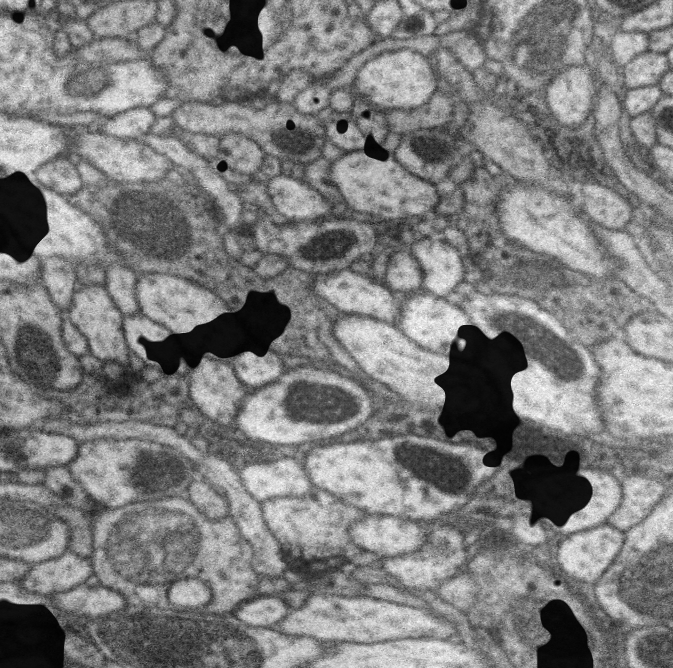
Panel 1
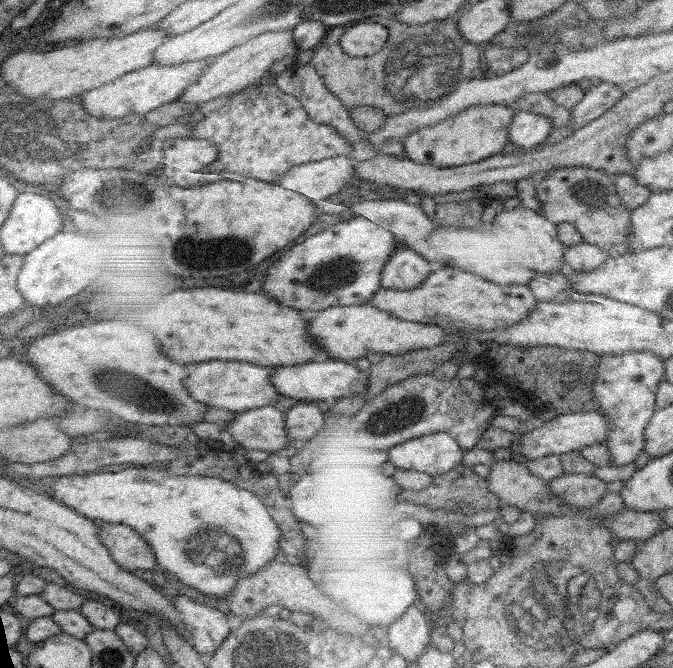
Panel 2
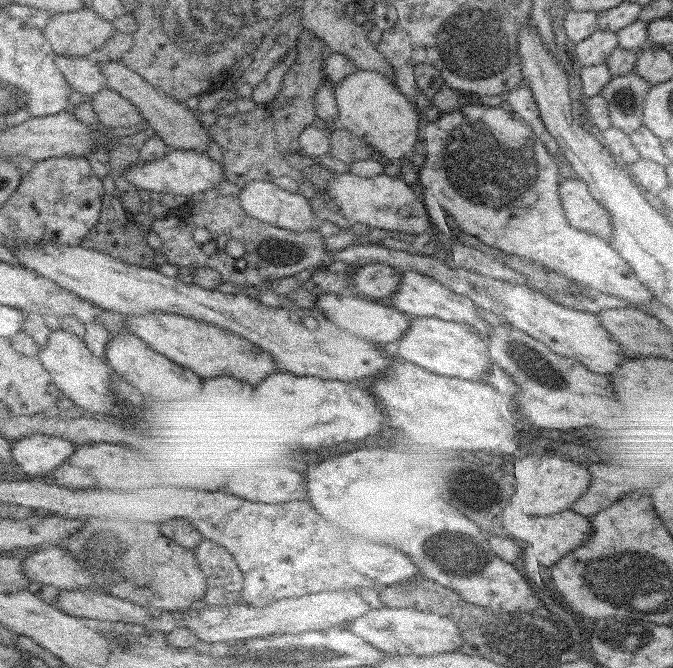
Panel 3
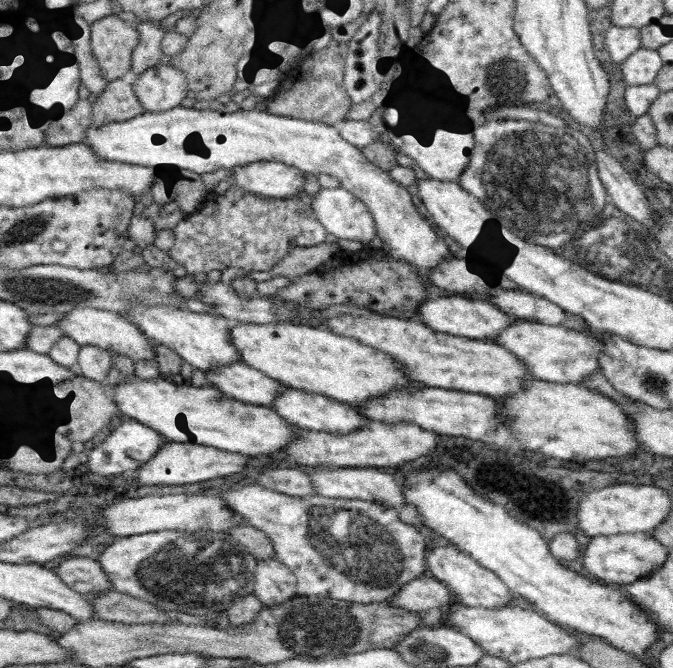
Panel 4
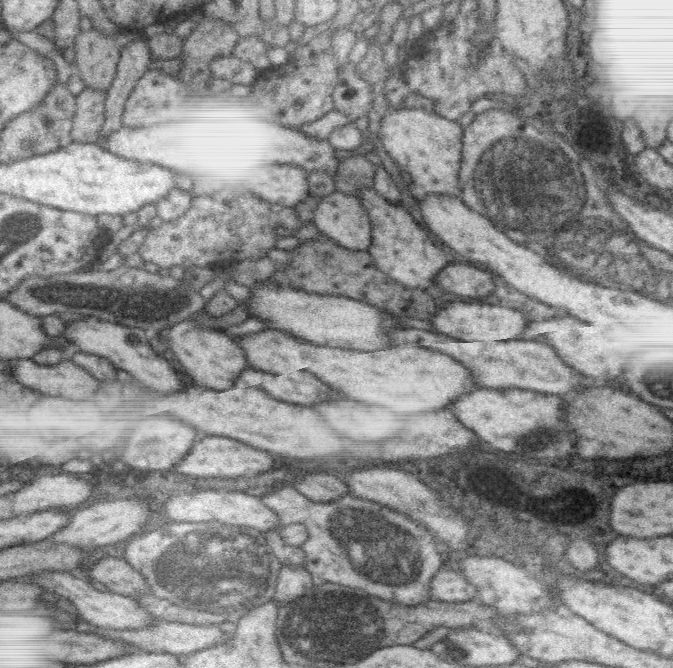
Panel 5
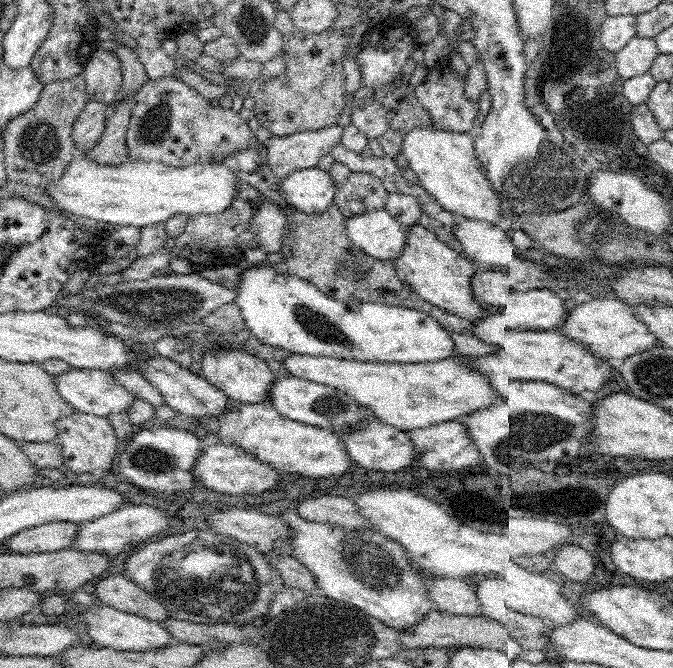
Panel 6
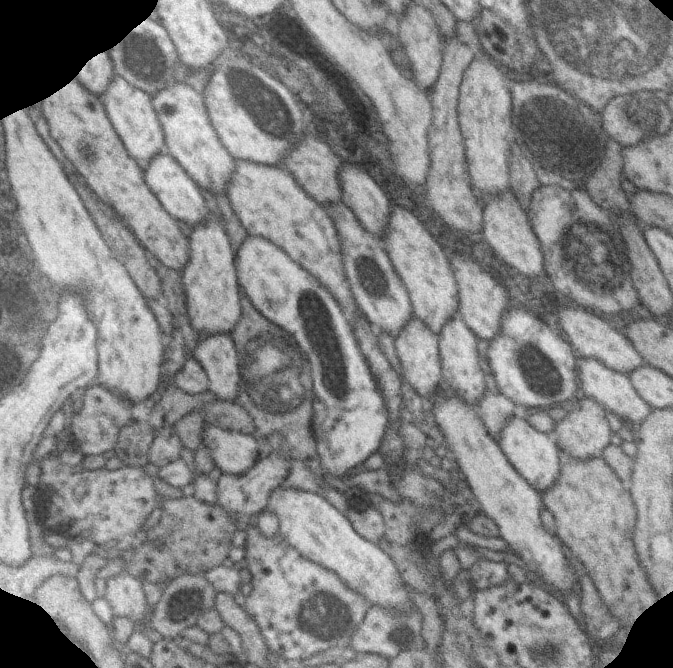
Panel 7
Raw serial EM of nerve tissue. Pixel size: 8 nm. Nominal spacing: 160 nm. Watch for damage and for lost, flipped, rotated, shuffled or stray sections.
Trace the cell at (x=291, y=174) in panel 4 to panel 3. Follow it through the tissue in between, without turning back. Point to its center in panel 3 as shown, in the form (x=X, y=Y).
(x=183, y=172)

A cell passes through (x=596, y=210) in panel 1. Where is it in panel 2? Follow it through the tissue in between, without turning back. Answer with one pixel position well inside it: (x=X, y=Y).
(x=128, y=551)

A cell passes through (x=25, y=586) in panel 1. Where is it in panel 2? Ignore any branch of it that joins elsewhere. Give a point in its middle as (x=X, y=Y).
(x=483, y=20)

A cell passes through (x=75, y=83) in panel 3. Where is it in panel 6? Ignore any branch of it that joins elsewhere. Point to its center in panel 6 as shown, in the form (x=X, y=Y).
(x=172, y=124)

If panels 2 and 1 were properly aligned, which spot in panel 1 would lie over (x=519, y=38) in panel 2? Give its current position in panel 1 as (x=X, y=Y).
(x=50, y=539)

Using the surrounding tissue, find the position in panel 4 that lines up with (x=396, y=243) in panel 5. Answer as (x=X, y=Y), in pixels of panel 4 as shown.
(x=409, y=240)

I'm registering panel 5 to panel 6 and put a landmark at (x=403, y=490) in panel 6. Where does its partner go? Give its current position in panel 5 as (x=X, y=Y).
(x=416, y=477)

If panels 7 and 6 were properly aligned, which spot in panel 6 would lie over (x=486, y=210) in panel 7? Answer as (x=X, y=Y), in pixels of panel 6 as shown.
(x=320, y=538)

